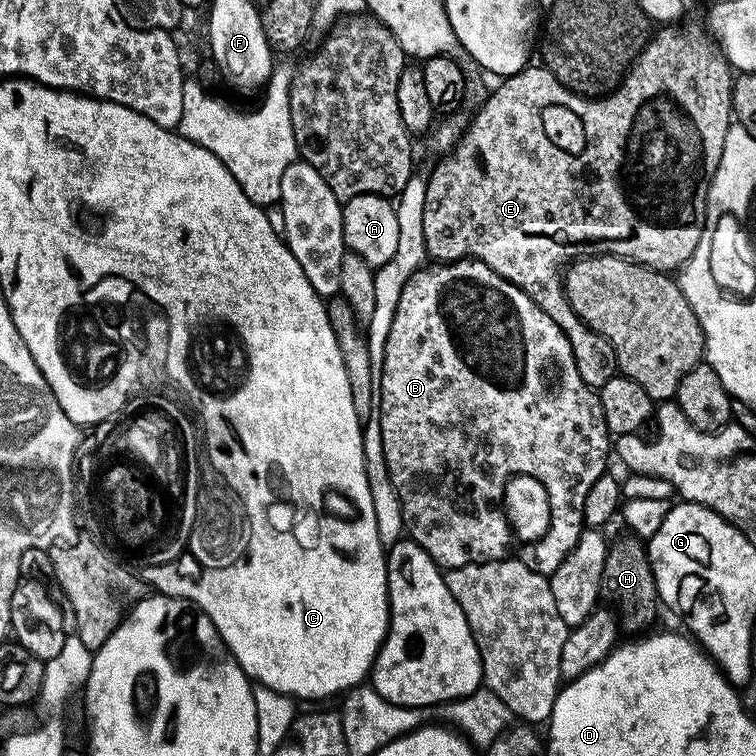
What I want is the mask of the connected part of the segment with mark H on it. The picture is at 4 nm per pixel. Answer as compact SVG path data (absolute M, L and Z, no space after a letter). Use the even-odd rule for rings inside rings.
M625 534L608 545L606 562L602 566L602 582L600 595L609 605L614 606L618 613L618 624L628 634L640 634L656 616L658 597L656 594L656 579L648 561L648 549L645 541L633 534ZM644 628L644 629L643 629Z

